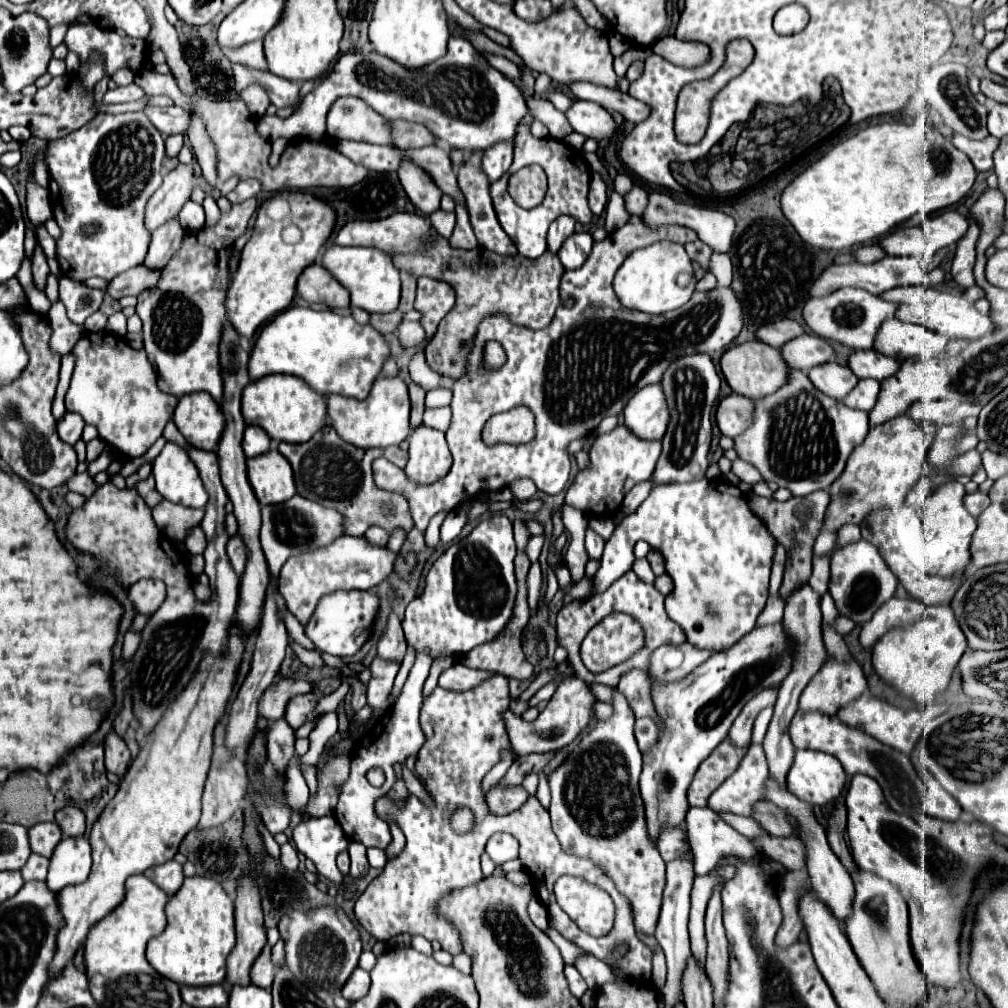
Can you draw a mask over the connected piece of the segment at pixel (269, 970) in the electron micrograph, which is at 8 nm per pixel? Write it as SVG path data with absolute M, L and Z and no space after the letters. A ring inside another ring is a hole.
M266 944L262 954L258 956L258 960L254 962L252 970L250 970L250 978L256 986L268 990L272 986L272 978L274 978L274 964L272 964L272 958L270 958L270 952L272 952L272 946Z

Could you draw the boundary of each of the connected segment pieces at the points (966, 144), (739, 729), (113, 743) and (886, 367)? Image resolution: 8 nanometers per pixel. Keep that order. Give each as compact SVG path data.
M952 134L950 142L970 158L978 172L986 172L992 168L992 154L1000 144L1000 140L994 136L986 136L984 140L970 140L962 134Z
M768 688L768 690L762 690L758 696L754 696L746 706L744 710L740 712L740 716L734 720L732 728L730 728L730 742L736 746L736 748L748 748L752 744L752 726L754 726L754 718L756 714L766 708L766 706L772 706L776 702L776 694L778 694L778 688Z
M108 732L104 742L104 752L106 752L106 770L124 776L130 762L130 750L116 732Z
M876 350L854 352L848 360L848 366L858 378L874 378L880 382L886 380L888 376L894 376L894 372L898 372L900 368L900 364L894 358L882 356Z

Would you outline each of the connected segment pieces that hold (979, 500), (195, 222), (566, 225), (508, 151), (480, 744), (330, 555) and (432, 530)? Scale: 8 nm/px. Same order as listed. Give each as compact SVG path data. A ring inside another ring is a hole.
M974 492L974 494L966 494L964 504L966 504L968 512L976 518L976 516L982 514L982 510L988 508L990 500L988 500L988 494L984 494L984 492Z
M188 200L182 206L182 210L178 214L178 220L180 220L182 228L184 230L190 230L190 232L204 228L204 208L202 208L202 204Z
M560 216L558 220L554 220L550 224L550 230L548 230L548 252L556 254L560 250L564 240L574 234L574 224L576 222L570 216Z
M514 140L502 142L502 144L494 144L492 148L488 148L482 154L480 170L488 178L490 184L494 180L500 180L500 176L510 168L510 164L512 164L512 144L514 144Z
M490 676L486 678L482 684L466 690L466 692L454 692L454 690L444 690L440 686L436 686L423 701L420 711L420 724L426 734L426 742L422 746L422 752L418 754L418 760L416 760L416 774L418 778L422 780L426 792L432 796L432 806L426 806L420 798L416 796L408 796L406 800L406 808L396 808L394 804L390 804L386 798L380 800L378 804L378 814L382 820L396 820L398 826L402 828L404 836L406 836L406 846L404 850L392 858L382 874L378 878L374 878L370 882L370 886L364 890L364 894L360 894L360 898L356 900L356 906L354 906L354 914L356 914L356 920L376 938L376 940L390 940L398 934L420 934L424 938L428 938L430 942L432 940L438 940L442 944L442 948L446 952L450 952L452 956L454 954L460 954L462 952L462 944L460 944L460 938L458 938L458 932L452 924L448 924L446 920L438 918L434 914L434 904L450 890L454 888L462 888L462 886L468 886L468 884L474 884L480 880L480 854L484 850L484 844L488 842L488 838L496 832L508 832L512 836L516 836L518 844L520 844L520 860L530 860L530 876L532 876L532 882L536 884L542 884L542 888L536 888L536 896L540 898L540 902L548 908L548 914L550 914L550 920L556 922L556 924L550 924L552 928L556 928L566 940L574 942L576 946L584 948L586 952L594 954L596 958L604 960L606 964L612 962L612 950L614 946L626 942L630 946L628 954L624 958L618 960L618 966L622 972L626 972L628 976L634 976L634 978L640 978L640 980L648 980L650 976L650 952L648 952L648 946L644 946L638 938L636 938L636 930L634 930L634 920L632 920L632 908L630 908L630 902L626 900L626 896L622 896L616 888L614 888L614 882L610 882L610 876L606 876L606 872L602 872L596 864L592 864L592 860L586 860L586 858L578 858L578 856L570 856L570 852L562 852L560 844L558 844L558 838L554 836L554 830L550 826L550 816L548 816L548 810L536 800L536 798L530 798L520 810L514 810L506 816L498 816L494 812L490 812L488 804L486 804L486 798L484 798L484 792L482 792L482 780L484 776L490 772L490 768L500 760L500 752L510 744L508 740L508 734L504 730L504 722L502 722L502 712L508 708L508 702L510 702L510 694L508 694L508 678L504 676ZM456 806L468 806L474 816L476 816L476 826L474 826L474 832L472 834L466 834L466 836L458 836L454 832L450 832L450 812L456 808ZM564 874L574 874L574 876L582 876L586 878L588 882L604 888L614 904L616 904L616 922L614 922L614 930L610 930L610 934L602 936L602 938L592 938L590 934L582 932L566 914L564 910L556 904L556 898L554 898L554 892L552 892L552 886L556 882L558 876L564 876Z
M338 536L328 546L314 548L314 552L304 552L286 560L278 576L278 592L286 600L288 610L302 626L306 626L322 596L336 590L370 590L378 586L390 576L394 558L396 554L388 552L388 548L376 548L366 538Z
M446 512L434 516L432 522L430 522L430 526L428 526L428 530L426 530L426 536L424 536L426 538L426 546L432 548L432 550L440 544L440 524L442 524L444 518L446 518Z

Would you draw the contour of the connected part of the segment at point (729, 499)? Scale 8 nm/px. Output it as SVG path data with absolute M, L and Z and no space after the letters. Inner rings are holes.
M708 478L684 484L654 486L642 506L634 514L626 516L606 542L600 568L594 576L592 594L608 590L612 582L632 569L635 561L634 544L638 540L650 542L650 546L664 557L665 570L674 582L674 590L666 596L666 612L684 630L692 646L710 652L722 652L732 648L742 636L754 630L756 620L768 600L768 580L776 540L768 534L762 520L758 520L758 516L754 516L754 512L748 508L746 496L738 486Z

